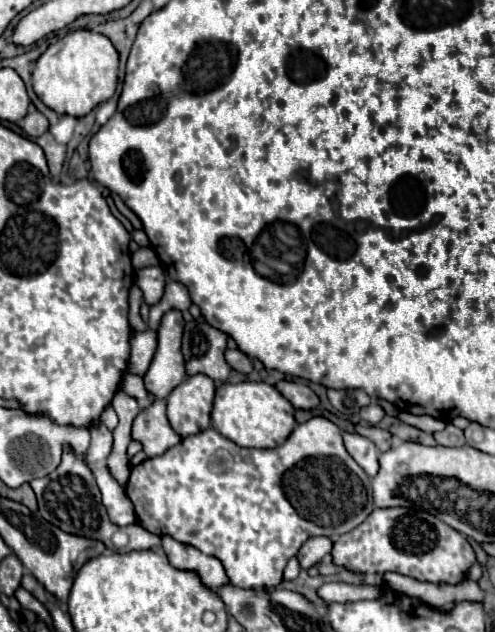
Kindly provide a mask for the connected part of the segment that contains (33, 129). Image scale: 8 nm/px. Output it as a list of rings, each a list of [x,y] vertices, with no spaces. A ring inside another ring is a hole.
[[[32,109],[32,111],[22,119],[20,127],[22,127],[30,137],[38,137],[38,135],[42,135],[42,133],[48,131],[48,119],[46,119],[40,111]]]

